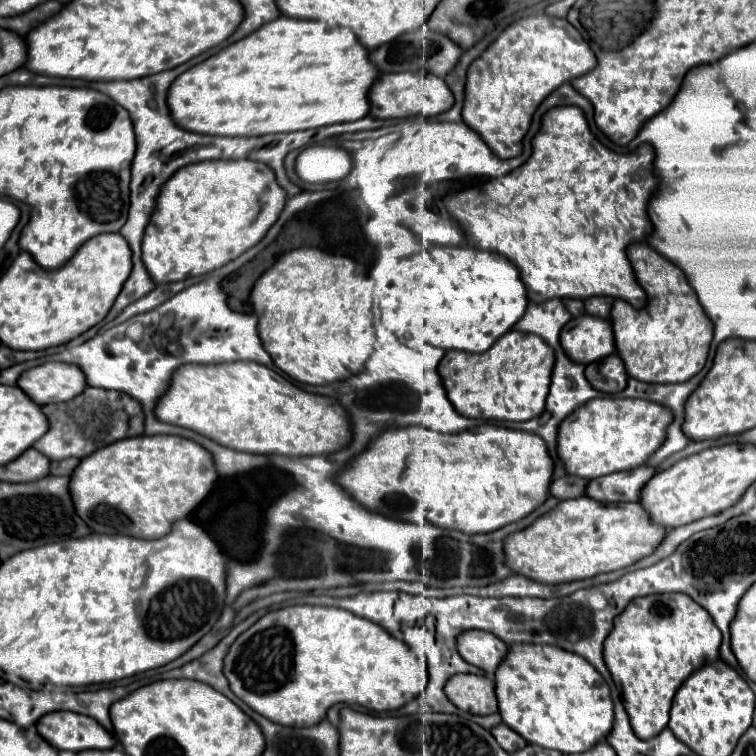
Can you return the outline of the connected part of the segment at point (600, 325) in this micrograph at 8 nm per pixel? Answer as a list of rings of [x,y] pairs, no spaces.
[[[583,314],[567,322],[561,330],[561,346],[579,364],[591,364],[615,352],[613,324],[607,318]]]

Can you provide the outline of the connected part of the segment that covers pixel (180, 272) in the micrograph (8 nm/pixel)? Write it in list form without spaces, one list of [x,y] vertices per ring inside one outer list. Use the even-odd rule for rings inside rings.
[[[207,160],[183,166],[163,184],[159,192],[157,208],[143,238],[143,264],[157,284],[177,282],[189,276],[203,276],[207,272],[213,272],[253,248],[277,222],[285,200],[287,194],[277,184],[275,172],[263,162]]]

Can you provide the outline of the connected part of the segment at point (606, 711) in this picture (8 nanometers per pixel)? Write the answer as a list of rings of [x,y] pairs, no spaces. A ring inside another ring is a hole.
[[[543,644],[511,646],[495,672],[495,688],[503,722],[529,744],[579,754],[605,740],[613,730],[613,700],[607,682],[573,652]]]

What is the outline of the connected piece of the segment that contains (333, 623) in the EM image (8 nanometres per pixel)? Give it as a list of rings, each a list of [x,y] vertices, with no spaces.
[[[287,606],[267,612],[243,632],[225,656],[225,676],[231,690],[255,712],[271,722],[295,728],[319,724],[333,704],[359,704],[375,712],[397,710],[421,696],[427,686],[427,668],[401,640],[367,618],[327,606]]]

